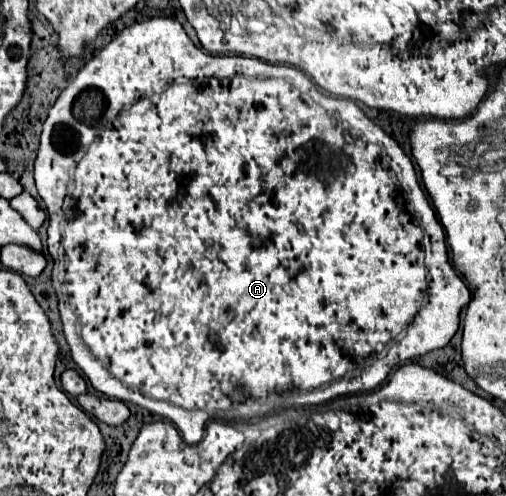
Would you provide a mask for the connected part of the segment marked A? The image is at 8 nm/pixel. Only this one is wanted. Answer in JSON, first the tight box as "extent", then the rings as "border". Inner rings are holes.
{"extent":[34,18,472,444],"border":[[[150,18],[124,28],[78,72],[78,76],[66,86],[66,90],[58,96],[56,104],[48,112],[44,130],[40,134],[38,156],[34,162],[34,178],[38,194],[44,200],[48,212],[48,252],[54,260],[52,286],[58,294],[64,336],[70,346],[72,360],[78,364],[84,376],[88,376],[90,384],[98,392],[122,402],[132,402],[150,410],[152,414],[160,414],[172,420],[188,444],[200,442],[204,424],[210,418],[252,420],[270,412],[278,412],[278,408],[320,404],[330,398],[356,392],[364,392],[360,394],[360,402],[364,402],[364,406],[376,406],[376,402],[416,402],[418,390],[420,386],[424,386],[424,374],[426,380],[430,380],[430,374],[434,372],[430,368],[422,368],[420,364],[400,366],[380,390],[374,388],[378,388],[386,380],[396,364],[448,346],[458,330],[460,310],[470,302],[472,292],[450,264],[442,226],[430,200],[416,180],[410,158],[402,152],[392,136],[386,134],[362,112],[355,101],[326,92],[310,76],[290,64],[268,64],[264,60],[254,60],[248,56],[214,56],[202,52],[192,44],[182,24],[172,18]],[[176,74],[184,74],[184,80],[176,82]],[[70,180],[72,198],[76,199],[73,207],[68,190]],[[426,266],[430,274],[430,288],[426,280]],[[426,294],[430,294],[430,300],[424,308],[420,308]],[[284,386],[292,386],[292,390],[300,390],[300,394],[280,396],[276,402],[276,410],[272,410],[274,406],[264,408],[260,400],[254,400],[268,398],[268,394],[276,394],[276,390],[284,390]]]}

